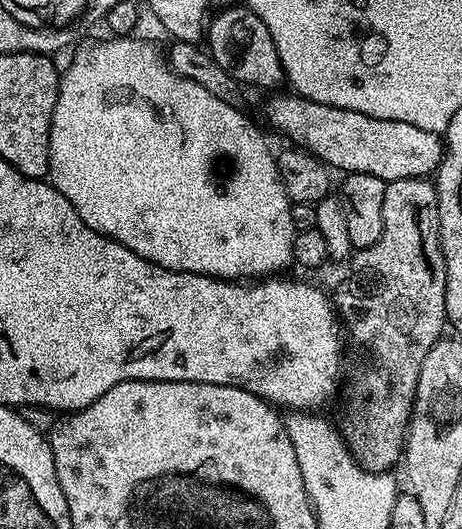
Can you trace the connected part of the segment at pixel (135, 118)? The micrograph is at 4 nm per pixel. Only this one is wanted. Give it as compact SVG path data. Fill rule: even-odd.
M108 36L105 39L105 42L92 42L89 46L81 45L75 51L77 54L73 56L72 63L63 67L48 141L47 177L52 185L62 192L62 196L66 196L66 200L70 200L70 204L74 204L78 216L82 216L89 228L104 234L109 240L121 242L130 248L130 252L167 270L205 274L225 280L260 280L287 271L284 269L293 265L292 237L297 231L292 219L293 203L280 179L275 157L269 154L268 158L268 142L260 138L259 128L235 105L223 103L201 85L176 74L154 43L143 42L140 36Z

